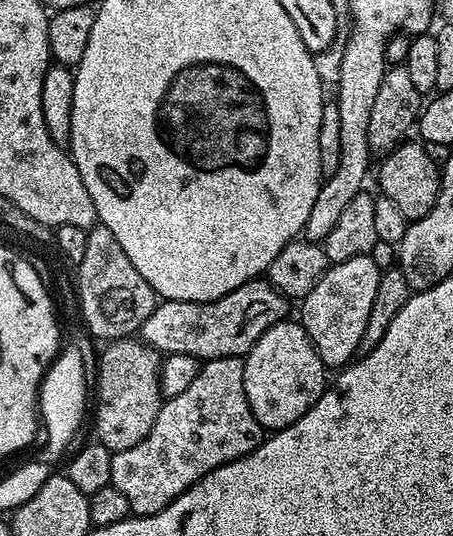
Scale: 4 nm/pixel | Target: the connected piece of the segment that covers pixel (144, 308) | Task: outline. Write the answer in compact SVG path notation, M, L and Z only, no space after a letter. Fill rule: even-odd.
M95 224L86 231L84 244L84 260L76 264L78 270L78 302L82 305L82 318L91 338L128 338L141 331L144 320L152 316L156 305L154 290L136 272L132 260L128 260L124 248L116 241L116 236L108 232L108 228Z

